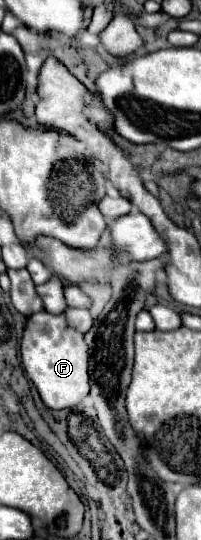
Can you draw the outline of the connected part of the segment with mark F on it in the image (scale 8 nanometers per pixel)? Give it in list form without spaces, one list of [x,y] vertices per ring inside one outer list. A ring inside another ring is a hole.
[[[48,311],[34,313],[28,317],[24,337],[22,337],[22,367],[28,379],[38,389],[44,405],[48,409],[68,409],[76,407],[90,391],[90,377],[88,377],[88,347],[84,337],[68,327],[66,317],[50,315]]]

